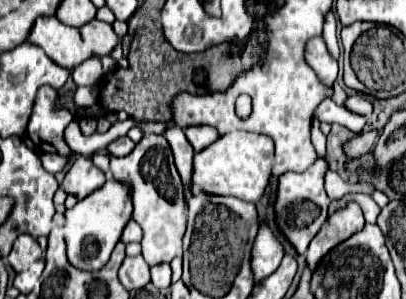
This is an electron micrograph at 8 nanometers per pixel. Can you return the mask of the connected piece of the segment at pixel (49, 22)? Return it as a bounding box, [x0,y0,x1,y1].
[26,17,94,69]

